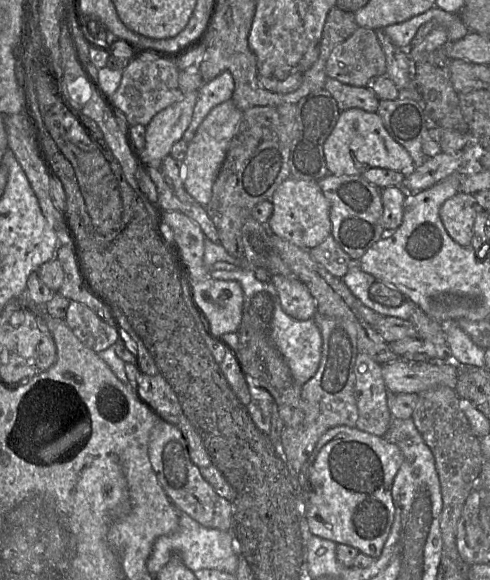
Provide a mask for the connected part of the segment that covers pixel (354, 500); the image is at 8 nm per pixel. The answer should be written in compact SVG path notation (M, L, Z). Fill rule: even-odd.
M343 425L327 430L298 478L292 478L296 503L297 496L306 503L305 517L311 533L337 544L353 546L377 559L394 522L392 485L403 460L400 448L385 437Z

